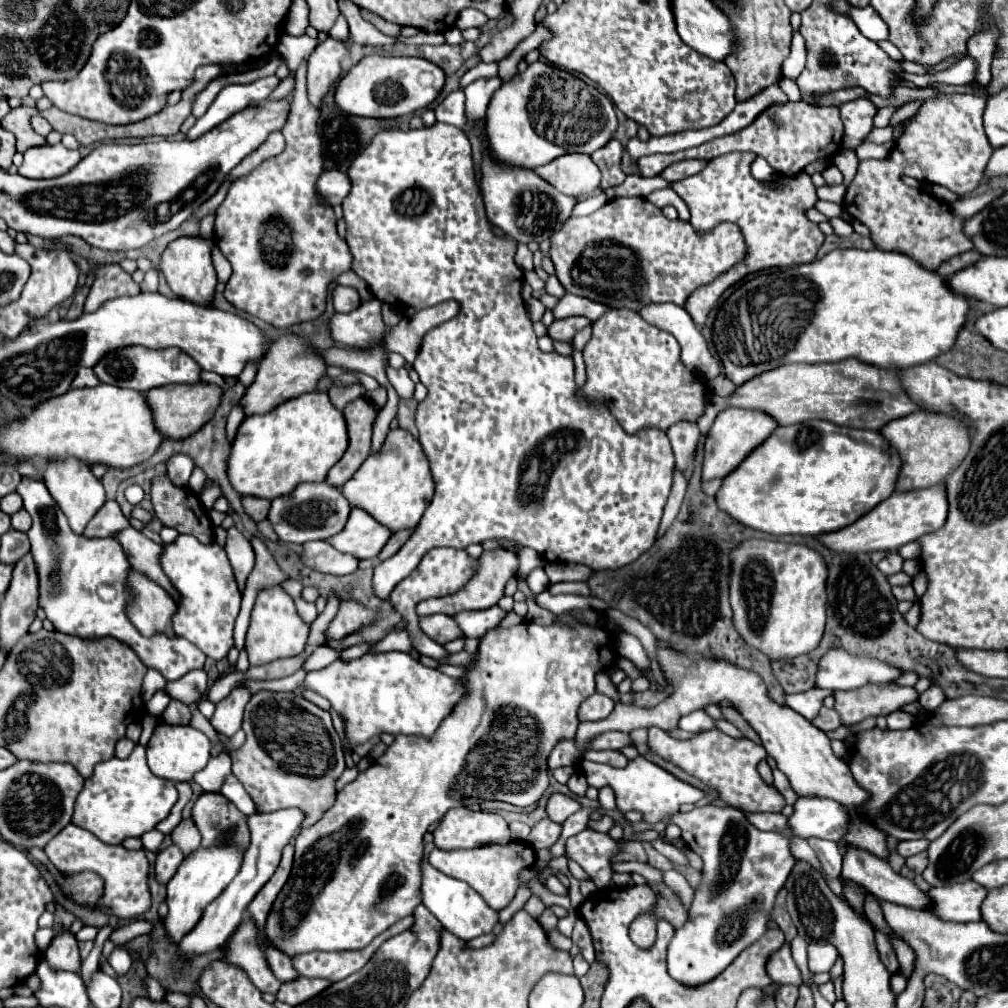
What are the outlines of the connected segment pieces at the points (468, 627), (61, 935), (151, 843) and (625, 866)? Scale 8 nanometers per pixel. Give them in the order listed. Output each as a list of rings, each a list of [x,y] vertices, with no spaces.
[[[495,605],[483,611],[459,611],[453,615],[453,621],[459,625],[465,637],[483,637],[503,617],[505,617],[505,611]]]
[[[57,929],[45,957],[53,969],[77,971],[79,969],[79,949],[77,939],[69,929]]]
[[[156,829],[144,833],[141,836],[143,848],[155,854],[158,853],[164,836],[165,835],[163,833],[157,831]]]
[[[613,863],[613,869],[619,873],[641,873],[647,883],[661,883],[663,881],[663,871],[651,867],[649,863]]]

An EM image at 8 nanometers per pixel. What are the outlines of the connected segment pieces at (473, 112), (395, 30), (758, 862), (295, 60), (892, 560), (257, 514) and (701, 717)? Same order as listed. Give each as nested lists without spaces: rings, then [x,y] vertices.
[[[489,77],[489,79],[477,79],[471,85],[463,89],[467,97],[467,117],[469,119],[483,119],[485,109],[493,97],[493,93],[503,85],[501,77]]]
[[[361,9],[361,15],[363,15],[363,19],[365,21],[369,21],[369,23],[373,23],[381,33],[385,33],[385,35],[391,35],[391,37],[397,37],[399,33],[401,33],[401,25],[395,25],[395,23],[389,23],[389,21],[385,21],[385,19],[381,19],[379,15],[375,15],[375,13],[371,13],[371,11],[367,11],[367,9]]]
[[[695,807],[689,813],[679,813],[677,817],[673,817],[673,823],[681,827],[681,837],[685,845],[703,859],[703,881],[695,889],[695,899],[689,909],[687,923],[675,931],[675,937],[669,943],[667,965],[669,975],[681,985],[701,987],[721,975],[745,947],[749,947],[765,933],[775,895],[793,871],[795,859],[789,851],[787,837],[773,831],[759,831],[747,821],[747,817],[739,809],[733,807]]]
[[[283,34],[280,37],[277,51],[286,60],[290,76],[294,76],[298,67],[303,62],[307,62],[317,45],[318,40],[306,34],[299,37]]]
[[[889,553],[887,557],[883,557],[879,563],[877,563],[877,569],[885,575],[891,575],[891,573],[899,573],[903,567],[903,559],[899,553]]]
[[[243,497],[245,513],[247,513],[255,523],[261,523],[261,521],[267,517],[269,505],[271,505],[271,503],[269,503],[267,499],[259,499],[259,497]]]
[[[693,711],[685,717],[681,717],[677,727],[683,731],[689,731],[689,733],[699,733],[699,731],[715,729],[715,719],[711,719],[705,711]]]

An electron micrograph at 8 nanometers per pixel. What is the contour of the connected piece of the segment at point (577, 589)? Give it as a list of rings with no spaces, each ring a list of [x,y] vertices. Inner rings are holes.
[[[561,582],[551,584],[548,591],[553,594],[576,594],[581,596],[591,596],[591,591],[585,582]]]

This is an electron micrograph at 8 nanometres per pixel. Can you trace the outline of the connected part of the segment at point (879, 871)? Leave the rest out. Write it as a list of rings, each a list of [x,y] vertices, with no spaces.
[[[845,845],[845,857],[843,857],[843,873],[847,879],[855,881],[857,885],[861,885],[863,889],[867,889],[869,893],[877,895],[883,901],[891,901],[891,903],[899,903],[899,905],[907,905],[913,909],[927,909],[929,907],[929,897],[925,897],[923,891],[919,891],[909,879],[901,877],[899,873],[895,873],[887,861],[883,861],[881,857],[865,851],[865,849],[857,849],[851,845]]]

